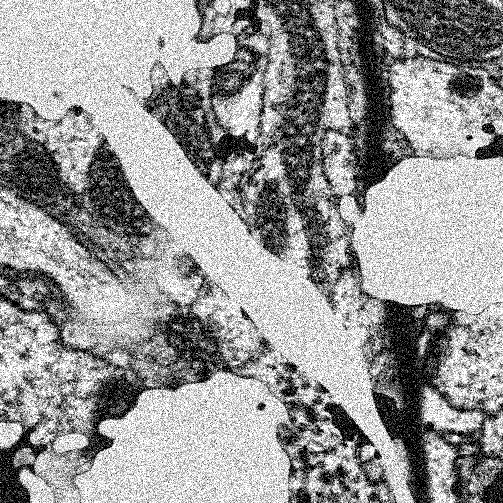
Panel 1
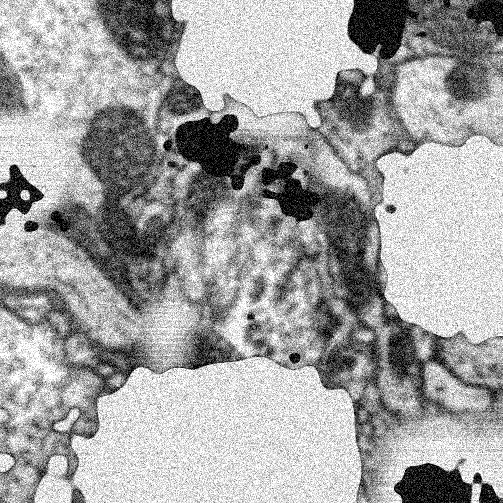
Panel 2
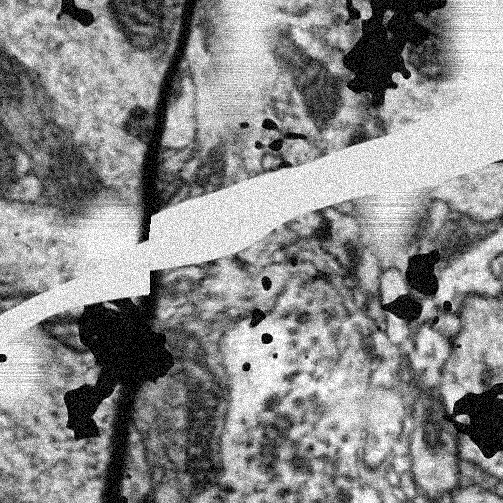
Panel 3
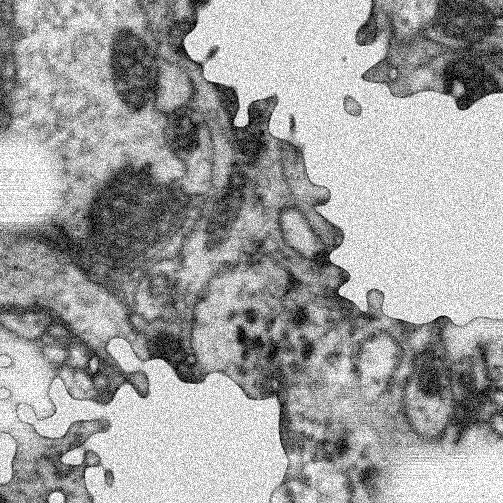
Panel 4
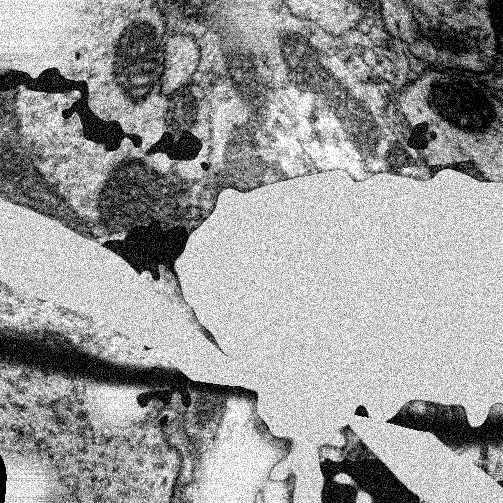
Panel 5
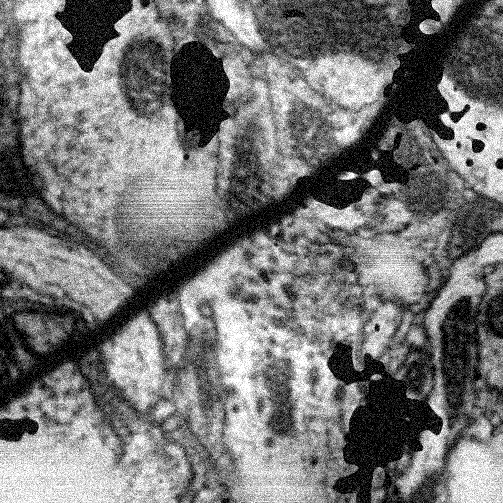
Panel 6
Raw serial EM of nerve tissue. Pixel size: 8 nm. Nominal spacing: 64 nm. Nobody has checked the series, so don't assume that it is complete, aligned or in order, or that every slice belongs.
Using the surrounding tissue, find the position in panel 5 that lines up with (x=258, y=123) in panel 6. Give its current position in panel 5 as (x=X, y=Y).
(x=244, y=66)

